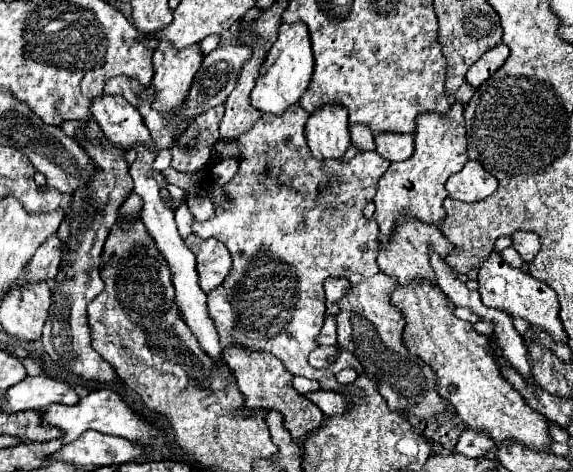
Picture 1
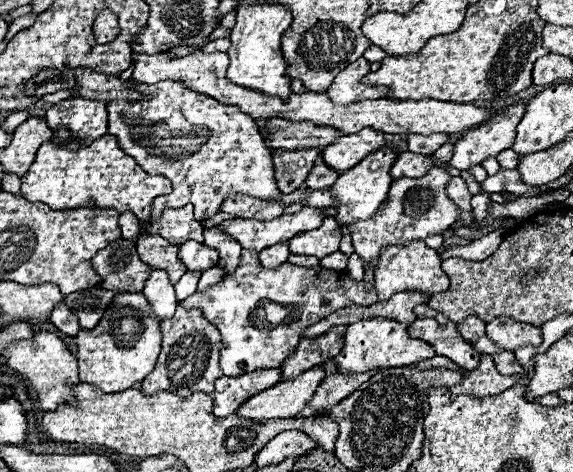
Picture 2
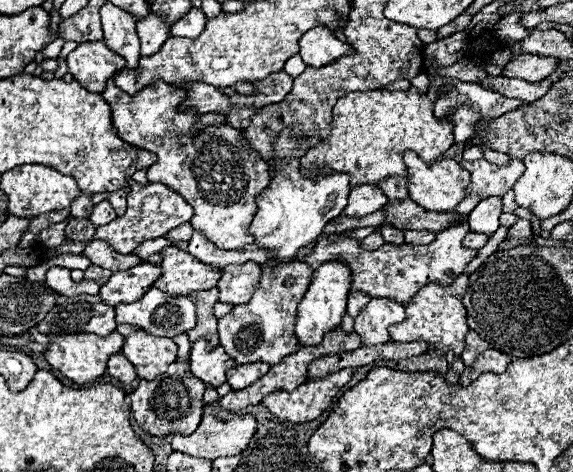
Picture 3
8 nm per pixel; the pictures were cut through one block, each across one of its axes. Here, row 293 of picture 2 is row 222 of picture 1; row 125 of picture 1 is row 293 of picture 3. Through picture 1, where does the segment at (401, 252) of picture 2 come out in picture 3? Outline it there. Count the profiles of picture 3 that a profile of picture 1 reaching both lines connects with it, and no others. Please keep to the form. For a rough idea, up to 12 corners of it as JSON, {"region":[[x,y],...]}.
{"region":[[466,274],[428,284],[388,328],[394,342],[422,340],[462,354]]}

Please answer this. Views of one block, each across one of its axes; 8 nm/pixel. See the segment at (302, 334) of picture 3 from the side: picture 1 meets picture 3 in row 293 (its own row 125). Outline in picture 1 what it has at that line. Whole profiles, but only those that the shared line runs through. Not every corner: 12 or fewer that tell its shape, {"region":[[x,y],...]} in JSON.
{"region":[[322,106],[306,122],[314,158],[342,158],[350,124],[342,106]]}

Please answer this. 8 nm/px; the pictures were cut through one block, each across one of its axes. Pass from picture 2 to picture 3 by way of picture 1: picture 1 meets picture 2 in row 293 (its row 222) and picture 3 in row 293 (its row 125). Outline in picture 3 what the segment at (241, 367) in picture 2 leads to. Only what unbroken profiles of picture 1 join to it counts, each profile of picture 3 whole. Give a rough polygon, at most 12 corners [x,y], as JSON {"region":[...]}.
{"region":[[304,262],[262,264],[248,304],[218,320],[236,364],[278,364],[298,350]]}

